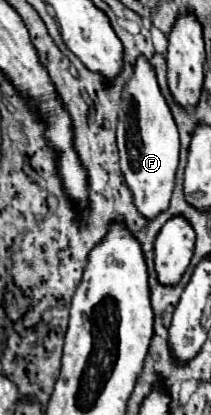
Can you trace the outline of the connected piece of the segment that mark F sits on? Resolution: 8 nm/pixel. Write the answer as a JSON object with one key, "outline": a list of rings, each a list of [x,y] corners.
{"outline":[[[139,55],[133,65],[133,75],[123,87],[121,111],[117,123],[117,147],[121,157],[121,171],[129,189],[133,191],[135,205],[145,217],[155,217],[167,209],[175,171],[179,161],[179,133],[171,109],[159,89],[155,67],[145,55]]]}

